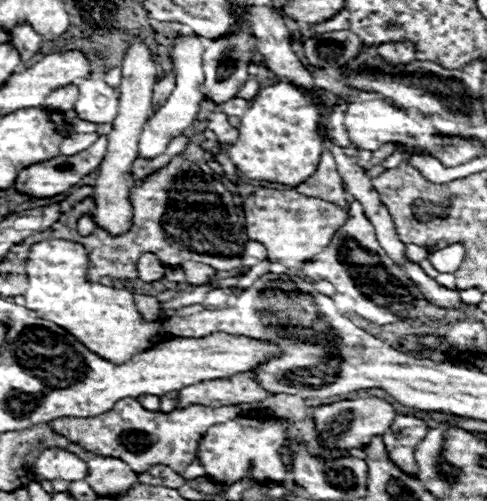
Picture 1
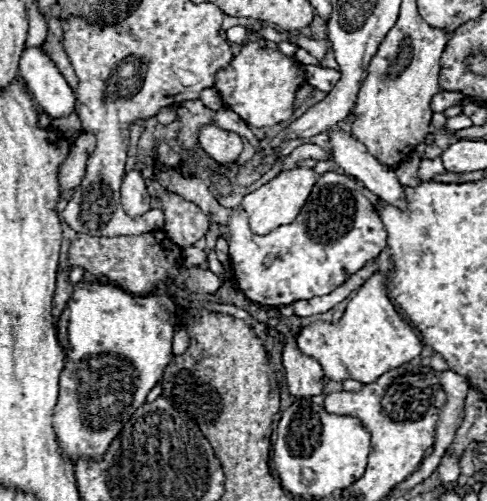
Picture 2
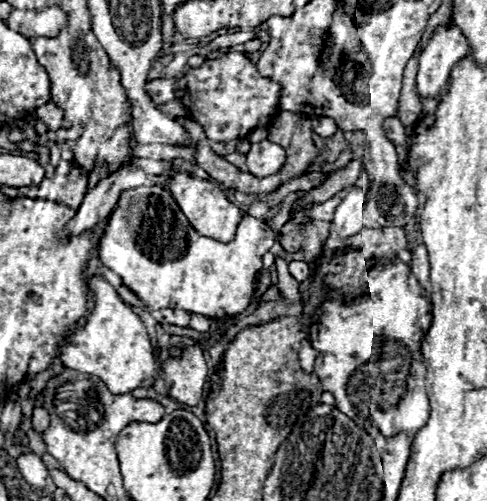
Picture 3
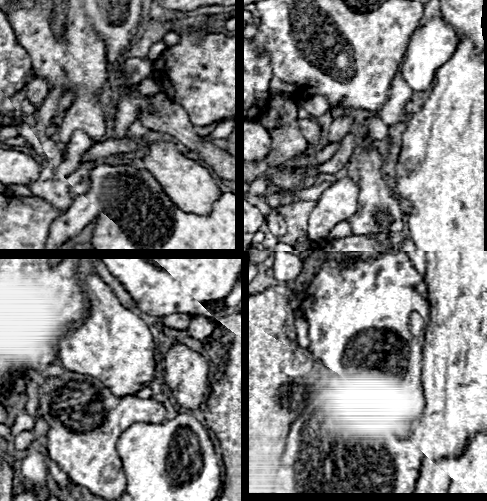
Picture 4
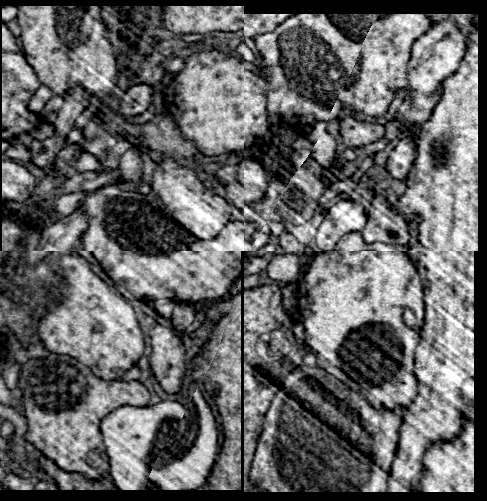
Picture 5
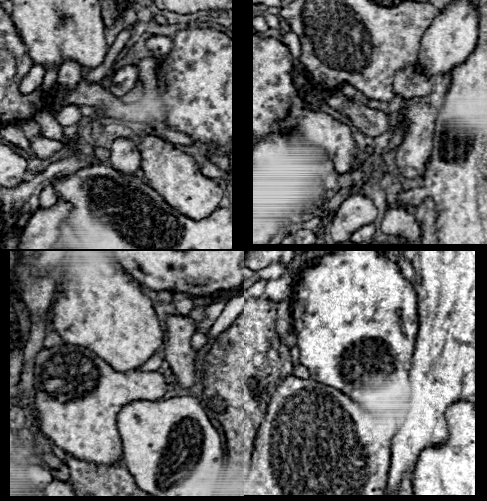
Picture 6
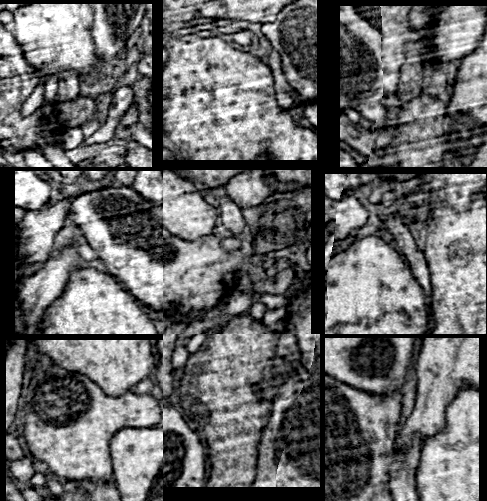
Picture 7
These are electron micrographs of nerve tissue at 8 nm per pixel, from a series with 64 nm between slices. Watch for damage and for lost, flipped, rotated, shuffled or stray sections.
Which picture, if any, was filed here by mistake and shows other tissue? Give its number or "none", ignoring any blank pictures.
1

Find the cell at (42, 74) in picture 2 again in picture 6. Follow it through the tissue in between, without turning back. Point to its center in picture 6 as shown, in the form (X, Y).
(454, 35)

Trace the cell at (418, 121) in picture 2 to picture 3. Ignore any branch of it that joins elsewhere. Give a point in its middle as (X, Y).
(84, 83)

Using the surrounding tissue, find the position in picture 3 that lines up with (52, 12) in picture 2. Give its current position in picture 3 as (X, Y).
(433, 0)

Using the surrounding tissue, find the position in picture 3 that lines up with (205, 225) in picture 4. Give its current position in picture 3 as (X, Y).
(223, 247)

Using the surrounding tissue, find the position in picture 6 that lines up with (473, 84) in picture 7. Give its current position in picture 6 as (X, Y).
(465, 88)

